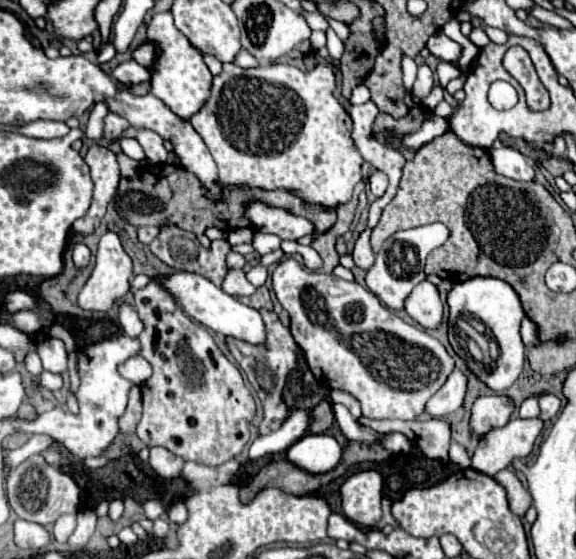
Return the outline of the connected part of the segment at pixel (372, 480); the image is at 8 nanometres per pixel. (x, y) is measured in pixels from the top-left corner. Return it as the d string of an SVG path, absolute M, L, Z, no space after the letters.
M362 471L358 475L352 475L342 485L340 493L346 519L364 527L376 527L382 517L382 477L376 471Z

